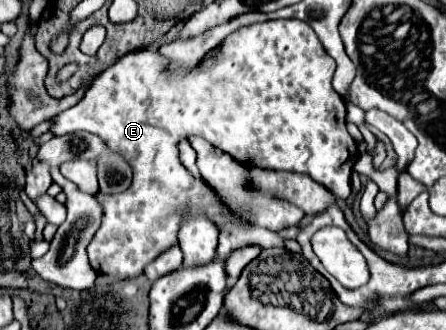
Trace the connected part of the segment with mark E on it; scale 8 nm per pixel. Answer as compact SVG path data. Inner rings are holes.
M276 19L256 23L232 33L220 45L220 53L214 59L184 73L164 73L164 57L150 49L128 53L120 57L118 63L100 73L74 107L58 113L52 119L50 129L54 136L76 133L80 129L96 133L134 169L134 181L128 191L112 196L100 192L96 194L104 215L100 229L94 233L88 245L88 259L92 269L114 279L132 279L142 275L144 267L152 259L156 259L164 249L176 245L176 233L182 225L182 219L188 215L206 215L210 221L214 221L214 225L218 225L218 229L228 221L252 225L248 217L232 213L228 205L224 205L224 199L220 199L220 195L212 191L206 181L194 177L180 163L179 150L176 149L180 137L186 139L188 135L200 135L240 163L306 173L318 183L326 185L336 197L346 199L350 195L352 167L358 161L360 151L346 129L346 103L332 89L334 69L336 63L324 51L308 23L300 19Z

